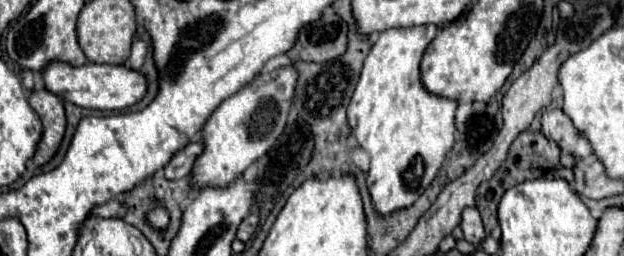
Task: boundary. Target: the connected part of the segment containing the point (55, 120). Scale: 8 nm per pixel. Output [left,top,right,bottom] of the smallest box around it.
[29,90,65,166]

